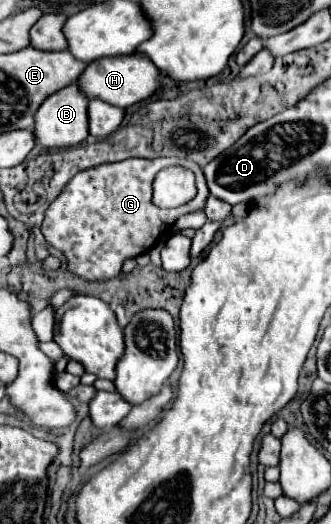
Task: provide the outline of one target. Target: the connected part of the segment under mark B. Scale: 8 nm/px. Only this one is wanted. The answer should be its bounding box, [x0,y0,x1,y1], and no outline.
[33,84,89,150]

